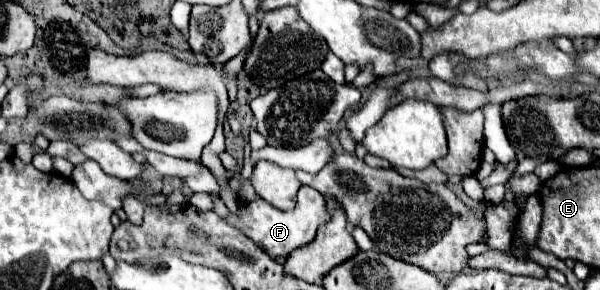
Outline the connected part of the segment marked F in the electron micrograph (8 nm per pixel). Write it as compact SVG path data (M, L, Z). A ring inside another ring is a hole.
M302 186L297 193L296 208L290 210L290 212L276 210L274 206L268 206L266 200L256 198L250 204L244 204L242 208L238 208L238 212L230 214L226 220L232 226L236 226L238 230L242 230L268 256L278 258L278 256L288 256L298 246L310 244L314 240L314 236L316 236L318 226L326 224L330 220L330 214L326 212L324 196L320 192L316 192L314 188Z

